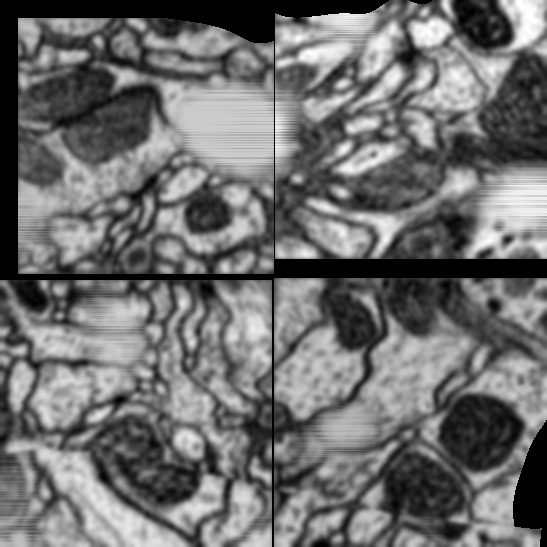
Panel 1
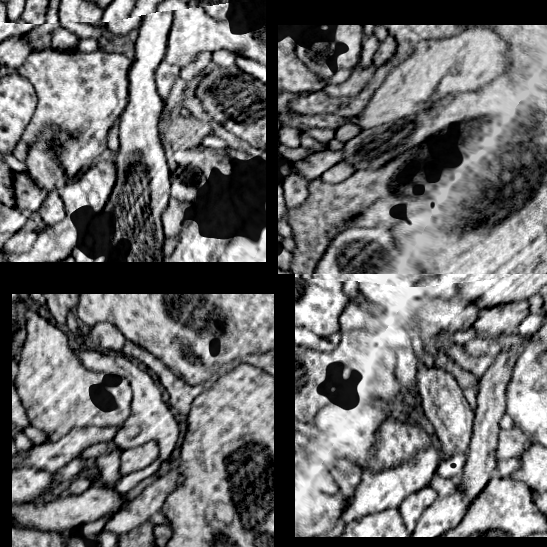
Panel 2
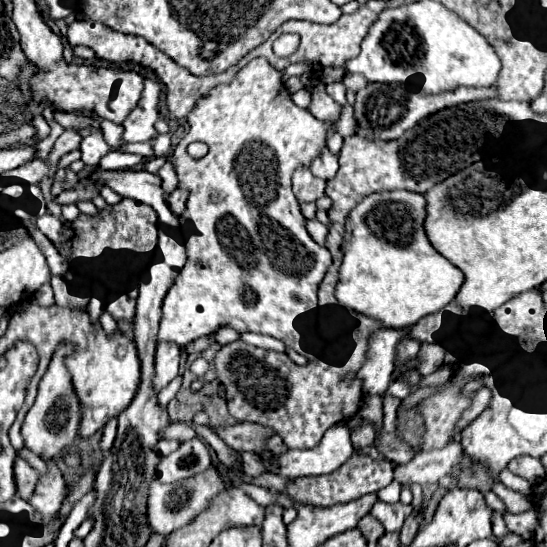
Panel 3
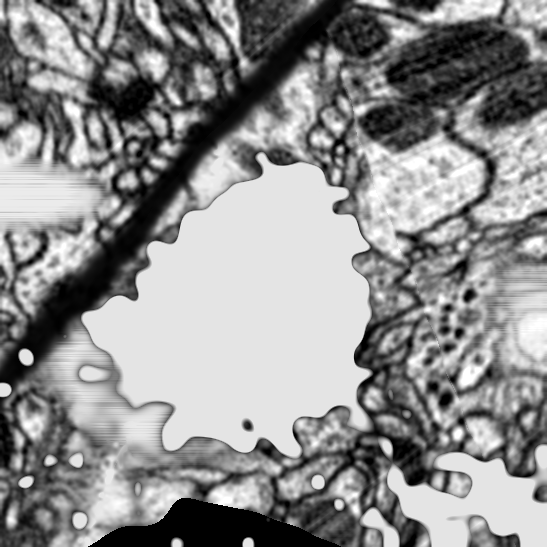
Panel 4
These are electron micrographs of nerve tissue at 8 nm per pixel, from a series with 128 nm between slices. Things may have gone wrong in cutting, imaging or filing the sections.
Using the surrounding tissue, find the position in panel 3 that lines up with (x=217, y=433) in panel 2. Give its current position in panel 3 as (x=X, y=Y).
(x=224, y=124)

